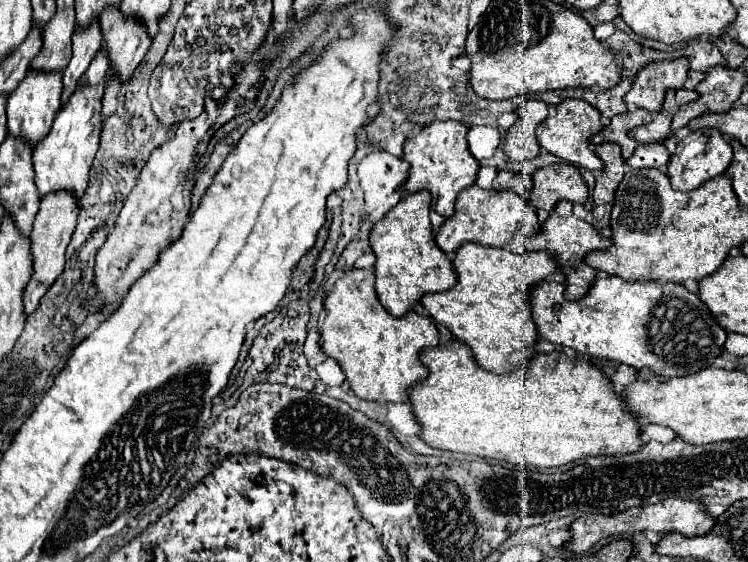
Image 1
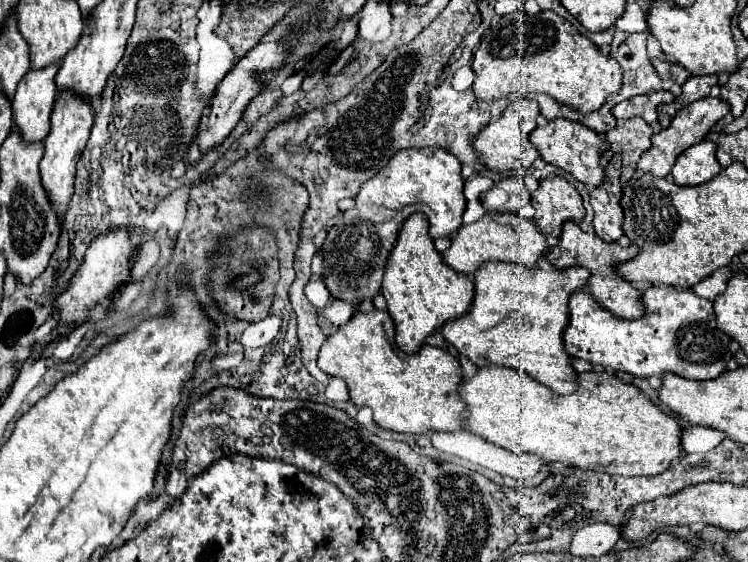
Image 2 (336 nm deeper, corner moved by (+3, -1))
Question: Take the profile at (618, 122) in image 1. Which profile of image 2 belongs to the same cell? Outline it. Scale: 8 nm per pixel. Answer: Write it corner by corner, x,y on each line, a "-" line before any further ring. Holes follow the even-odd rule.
641,117
621,121
605,135
611,145
611,151
623,157
623,173
633,173
639,157
651,147
651,135
651,127

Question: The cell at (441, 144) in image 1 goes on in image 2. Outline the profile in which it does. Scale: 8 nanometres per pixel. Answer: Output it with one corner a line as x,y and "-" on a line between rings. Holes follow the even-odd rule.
403,149
395,153
391,163
383,167
371,181
361,185
355,197
355,209
343,213
345,227
331,227
321,245
323,283
331,297
343,299
357,307
363,301
373,301
381,291
385,263
397,241
399,229
413,213
423,213
429,219
429,235
433,239
449,237
463,225
465,197
461,163
449,151

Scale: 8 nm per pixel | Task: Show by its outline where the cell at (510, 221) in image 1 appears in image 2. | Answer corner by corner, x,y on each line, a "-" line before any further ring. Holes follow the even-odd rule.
485,213
479,221
463,225
453,237
451,247
443,253
443,261
463,275
473,275
487,261
517,263
523,269
533,269
537,259
549,249
545,235
529,221
523,221
513,213

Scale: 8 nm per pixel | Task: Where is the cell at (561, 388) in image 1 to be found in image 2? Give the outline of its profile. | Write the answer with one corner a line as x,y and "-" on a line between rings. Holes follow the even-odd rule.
497,365
481,367
481,369
477,371
475,377
463,381
461,387
459,387
461,399
467,403
467,411
469,411
465,429
469,429
469,431
481,435
481,437
487,439
489,443
493,443
493,445
497,445
497,447
503,447
503,449
509,449
509,451
513,451
513,453
533,453
533,455
539,455
539,457
547,459
549,463
555,463
555,461
557,461
557,463
563,463
563,465
567,465
567,467
603,471
603,473
625,475
625,477
633,477
633,475
645,475
645,477
649,477
649,475
659,475
659,473
667,471
669,465
671,465
675,459
679,459
679,457
683,455
683,447
681,447
681,433
683,433
683,429
681,429
679,421
677,421
675,417
669,417
667,413
663,413
663,411
661,411
641,389
637,389
635,385
623,383
617,375
611,375
611,377
609,377
609,373
605,373
605,371
603,371
603,373
591,371
591,373
581,373
581,375
579,375
579,385
577,385
577,387
579,387
579,389
577,389
575,393
571,393
571,395
557,395
557,393
553,393
551,389
547,389
545,385
535,383
529,375
525,375
525,373
517,371
517,369
511,369
511,367
497,367

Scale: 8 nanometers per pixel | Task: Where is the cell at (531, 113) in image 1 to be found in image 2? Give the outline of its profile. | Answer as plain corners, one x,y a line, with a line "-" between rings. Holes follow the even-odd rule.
519,99
513,105
509,105
497,121
491,121
485,129
481,129
481,133
473,143
473,149
483,159
489,171
519,171
529,169
533,165
539,153
529,141
529,135
537,127
537,115
539,105
533,99

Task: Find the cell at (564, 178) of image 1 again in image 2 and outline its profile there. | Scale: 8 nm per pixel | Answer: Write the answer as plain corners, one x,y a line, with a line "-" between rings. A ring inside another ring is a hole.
563,177
545,179
531,195
535,207
535,225
543,235
559,237
565,221
579,223
585,217
585,207
577,189

